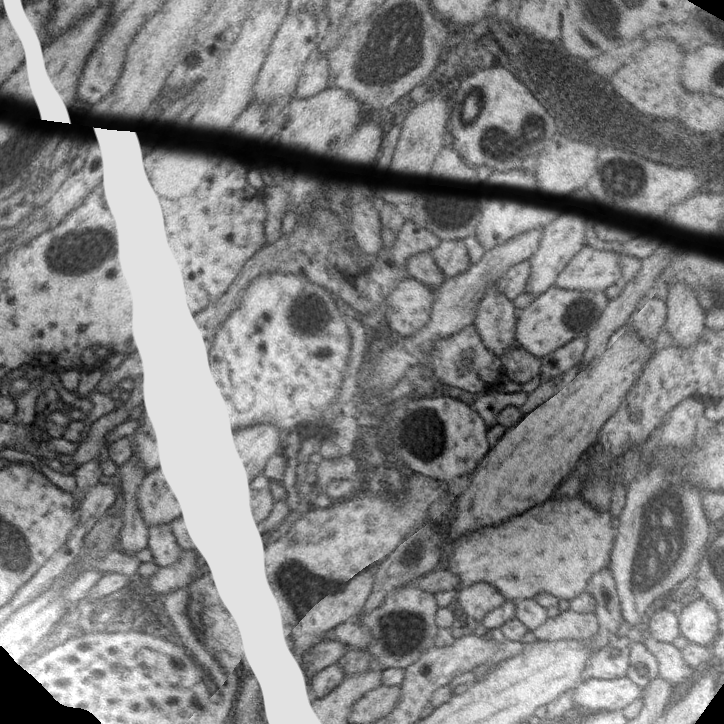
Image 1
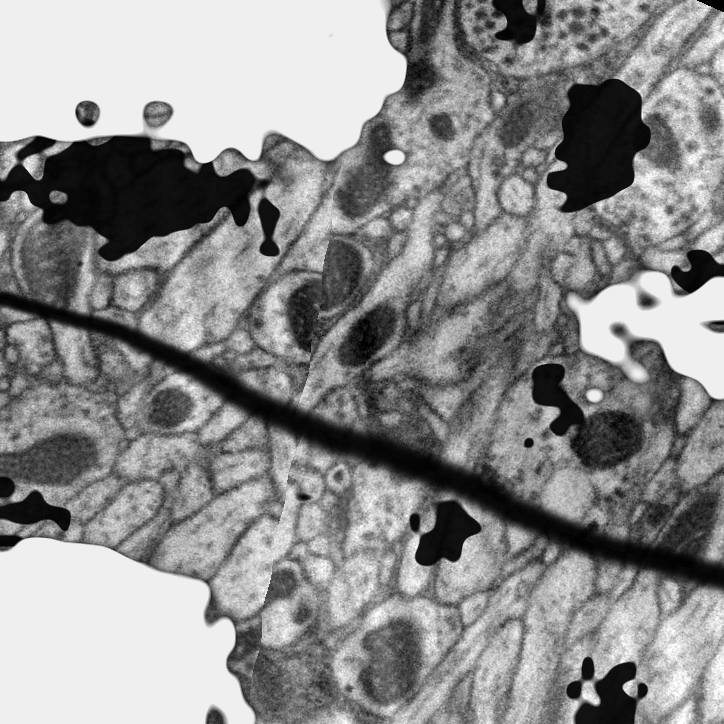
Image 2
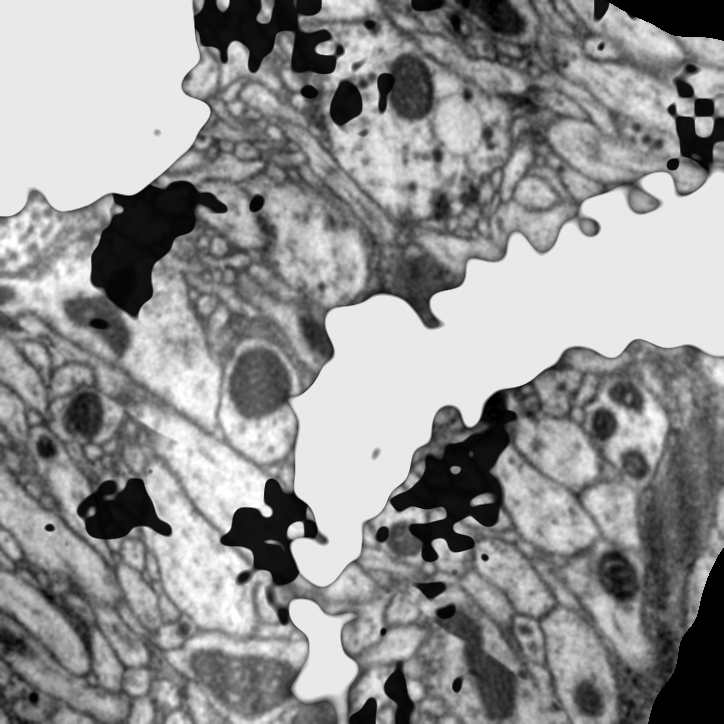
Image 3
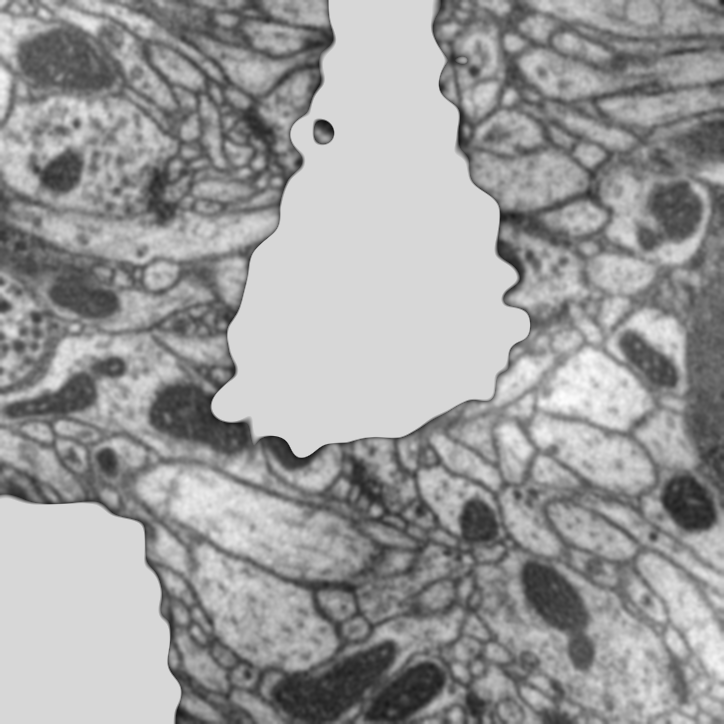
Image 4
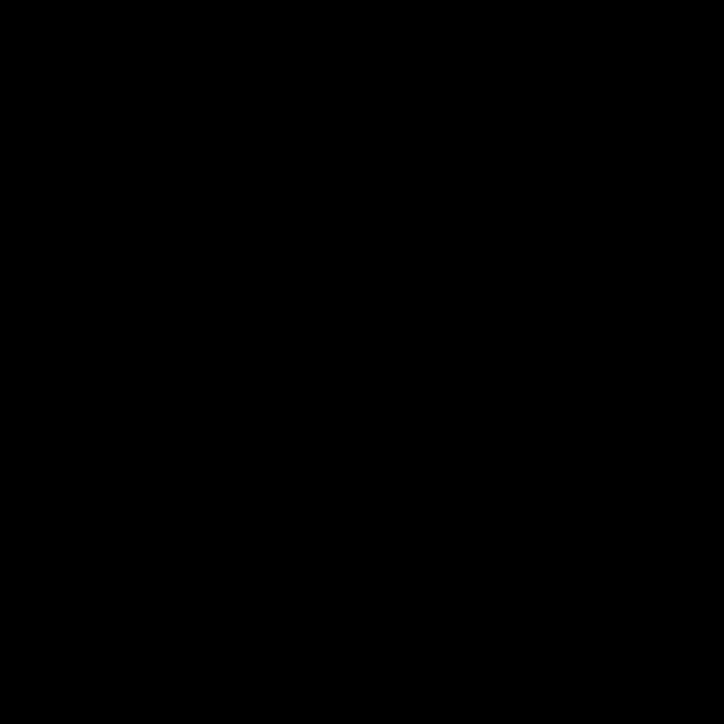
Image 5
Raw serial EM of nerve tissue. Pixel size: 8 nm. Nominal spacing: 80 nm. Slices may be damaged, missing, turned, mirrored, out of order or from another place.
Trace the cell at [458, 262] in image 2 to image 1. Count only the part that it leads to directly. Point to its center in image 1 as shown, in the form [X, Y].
[163, 496]

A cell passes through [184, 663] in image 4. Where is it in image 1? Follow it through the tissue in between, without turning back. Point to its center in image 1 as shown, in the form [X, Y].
[575, 626]

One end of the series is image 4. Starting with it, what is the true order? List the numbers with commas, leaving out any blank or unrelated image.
4, 2, 3, 1

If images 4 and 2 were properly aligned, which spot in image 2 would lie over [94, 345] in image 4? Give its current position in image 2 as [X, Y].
[472, 109]

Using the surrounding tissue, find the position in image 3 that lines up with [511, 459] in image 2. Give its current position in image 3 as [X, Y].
[425, 186]

